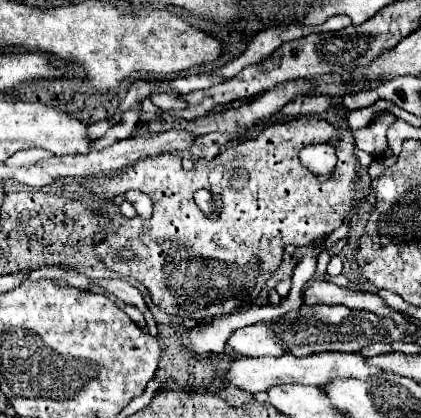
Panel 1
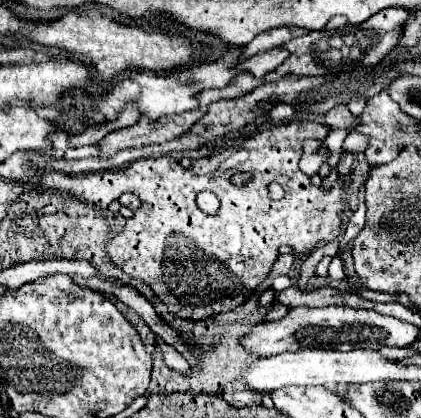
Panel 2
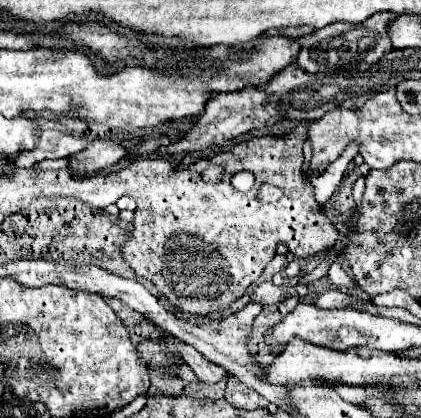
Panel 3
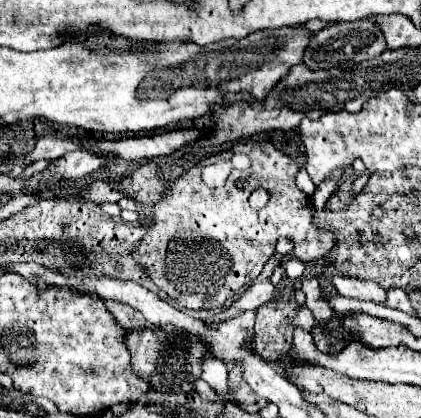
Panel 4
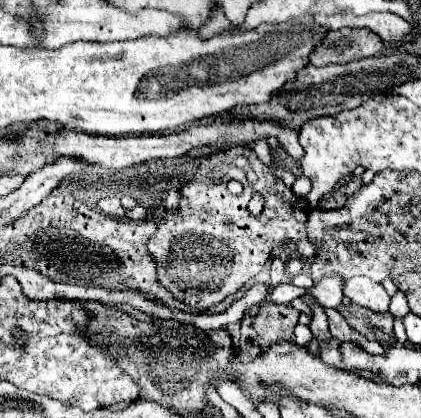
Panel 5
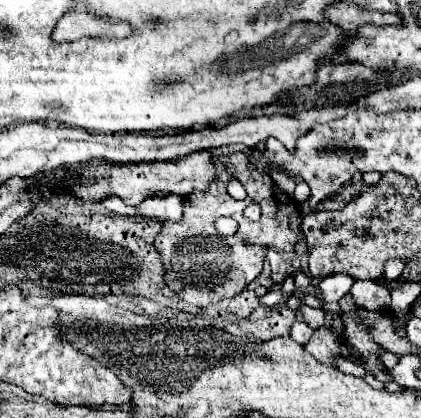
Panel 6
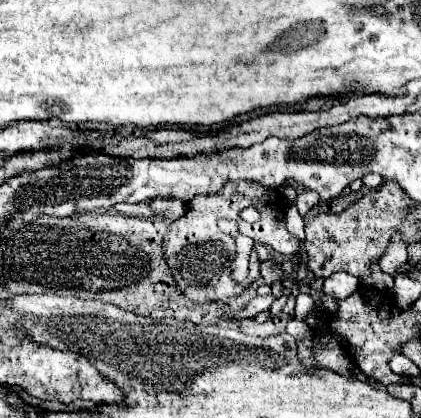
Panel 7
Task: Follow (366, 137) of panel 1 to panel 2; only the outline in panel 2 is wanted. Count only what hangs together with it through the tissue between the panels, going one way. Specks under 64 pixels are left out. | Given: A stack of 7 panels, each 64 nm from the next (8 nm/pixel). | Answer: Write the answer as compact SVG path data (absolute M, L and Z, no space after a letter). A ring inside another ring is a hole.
M350 132L344 140L344 146L340 152L350 152L350 154L358 154L358 152L364 152L364 148L368 146L368 140L364 140L364 136L360 136L358 132Z

